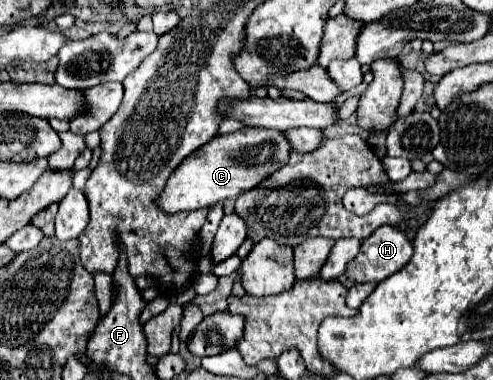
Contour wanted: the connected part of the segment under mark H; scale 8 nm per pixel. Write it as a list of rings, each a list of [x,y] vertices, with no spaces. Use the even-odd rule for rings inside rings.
[[[381,225],[371,237],[367,237],[367,239],[363,241],[359,255],[347,265],[347,271],[345,271],[345,273],[347,273],[349,279],[355,281],[355,285],[353,285],[353,287],[349,289],[349,293],[347,293],[347,305],[349,305],[351,309],[359,309],[359,305],[361,305],[361,303],[369,297],[369,293],[375,289],[375,283],[387,279],[389,275],[393,275],[393,273],[397,273],[401,267],[405,267],[405,265],[409,263],[411,255],[413,255],[413,245],[411,245],[411,241],[407,239],[407,235],[405,235],[401,229],[393,227],[393,225]]]

